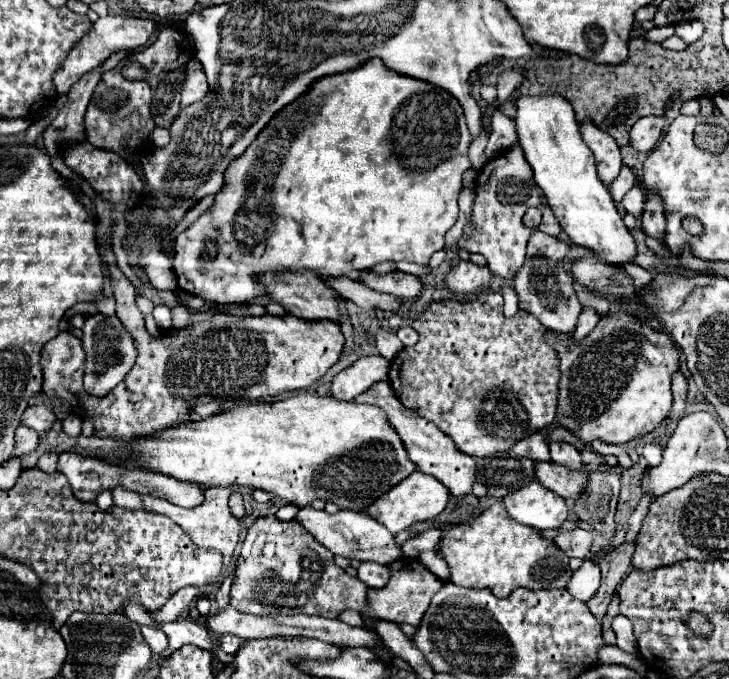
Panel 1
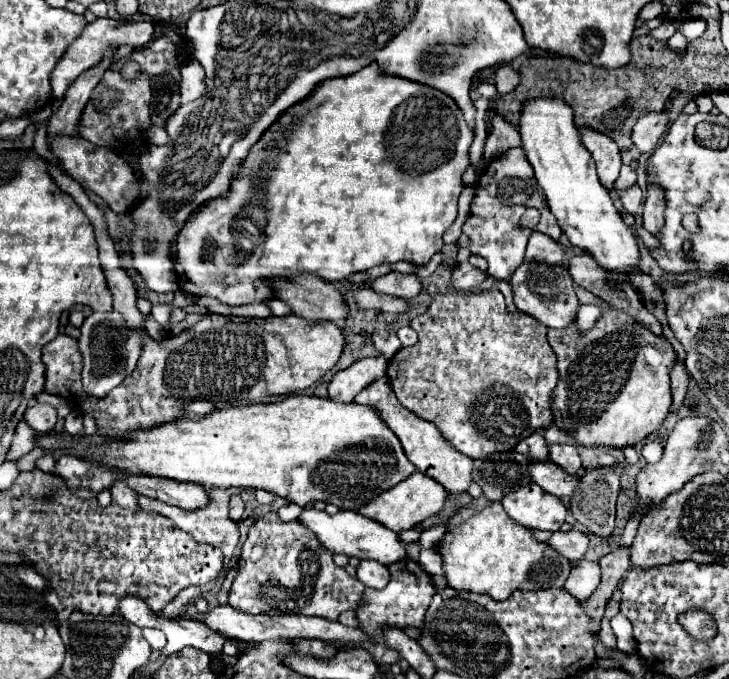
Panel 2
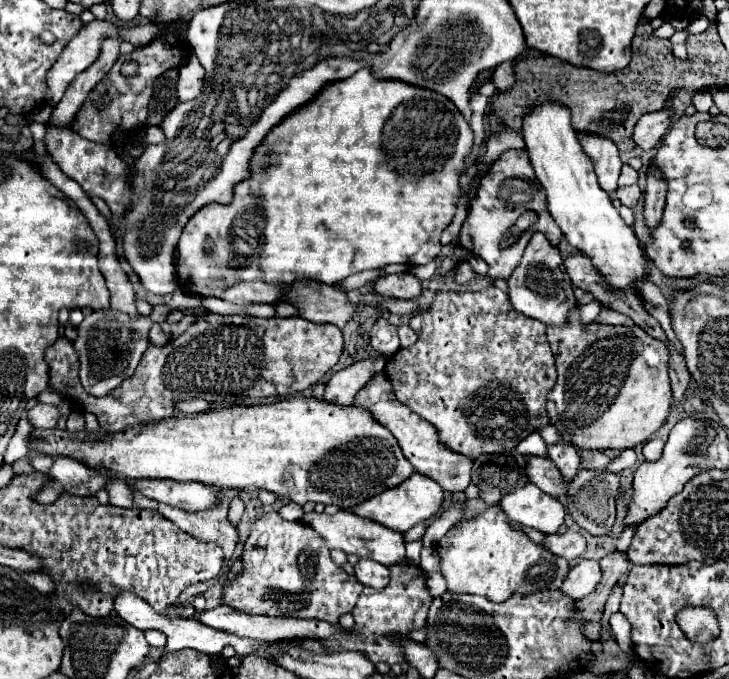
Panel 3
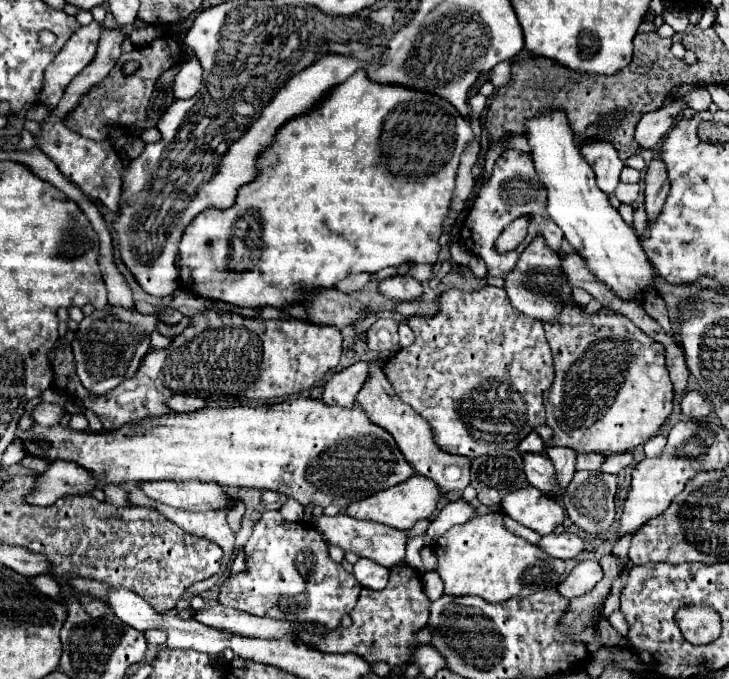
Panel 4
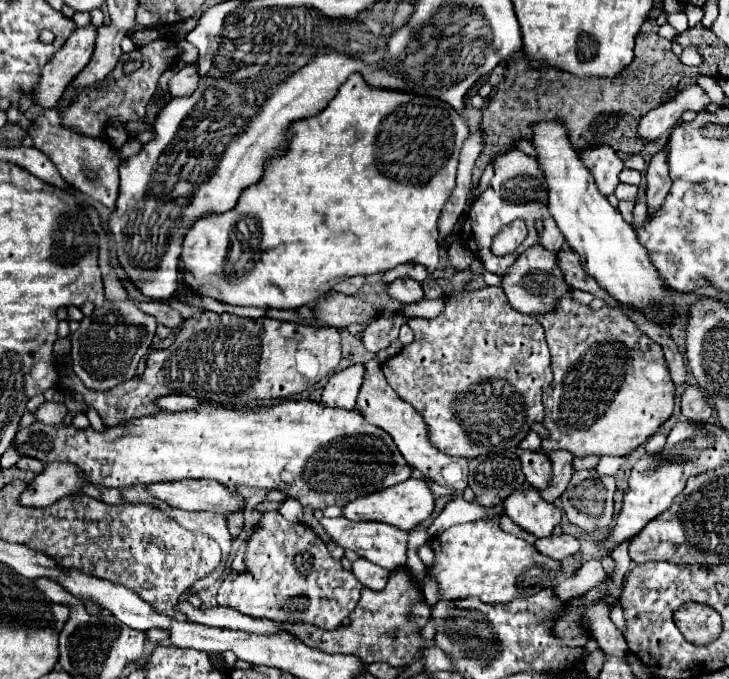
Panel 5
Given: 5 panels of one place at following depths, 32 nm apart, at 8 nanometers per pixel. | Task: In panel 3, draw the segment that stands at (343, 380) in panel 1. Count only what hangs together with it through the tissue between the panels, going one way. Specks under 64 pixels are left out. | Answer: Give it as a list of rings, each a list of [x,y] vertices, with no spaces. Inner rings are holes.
[[[378,356],[378,358],[366,358],[360,362],[354,362],[352,366],[334,372],[330,382],[326,384],[326,400],[334,402],[334,404],[354,404],[354,396],[358,394],[360,388],[364,388],[364,384],[368,384],[368,380],[380,372],[384,374],[384,364],[386,358]]]

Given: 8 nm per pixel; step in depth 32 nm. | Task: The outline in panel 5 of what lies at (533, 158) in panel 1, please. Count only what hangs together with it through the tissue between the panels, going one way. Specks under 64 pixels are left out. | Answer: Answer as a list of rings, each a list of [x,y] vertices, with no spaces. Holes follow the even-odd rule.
[[[536,124],[532,128],[532,146],[536,150],[538,168],[548,184],[548,212],[562,230],[570,248],[580,256],[584,270],[608,290],[620,304],[640,308],[650,320],[670,320],[672,300],[664,288],[664,280],[652,266],[648,252],[638,242],[636,230],[624,222],[620,212],[610,206],[608,198],[596,188],[590,168],[578,158],[568,134],[560,124]],[[660,304],[660,314],[654,316],[650,308]]]

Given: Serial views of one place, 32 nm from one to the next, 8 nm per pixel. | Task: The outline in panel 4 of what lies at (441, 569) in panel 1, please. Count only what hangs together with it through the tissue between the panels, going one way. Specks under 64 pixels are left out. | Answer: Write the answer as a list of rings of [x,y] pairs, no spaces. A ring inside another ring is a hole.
[[[424,546],[424,548],[420,550],[420,556],[424,558],[424,568],[426,568],[426,572],[430,572],[430,570],[436,570],[436,564],[438,564],[438,560],[436,560],[436,552],[434,552],[432,548]]]

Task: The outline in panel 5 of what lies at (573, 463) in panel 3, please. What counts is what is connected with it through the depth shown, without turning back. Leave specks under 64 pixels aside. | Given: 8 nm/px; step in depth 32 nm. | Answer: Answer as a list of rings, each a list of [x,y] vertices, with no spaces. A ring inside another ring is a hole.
[[[560,450],[560,452],[550,452],[548,456],[550,456],[550,460],[552,460],[552,470],[554,470],[554,474],[552,474],[552,484],[550,484],[550,488],[542,490],[540,494],[542,494],[544,500],[556,502],[556,500],[560,498],[560,494],[566,490],[572,474],[574,474],[574,468],[572,468],[574,456],[572,456],[572,452],[564,452],[564,450]]]

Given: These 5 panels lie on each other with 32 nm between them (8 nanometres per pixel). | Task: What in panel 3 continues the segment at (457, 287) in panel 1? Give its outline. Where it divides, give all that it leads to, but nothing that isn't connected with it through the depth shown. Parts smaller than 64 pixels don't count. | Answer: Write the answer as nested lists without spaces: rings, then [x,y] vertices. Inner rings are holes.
[[[460,262],[460,266],[456,266],[454,274],[456,274],[456,282],[460,286],[468,286],[468,284],[472,284],[478,278],[478,274],[474,272],[474,268],[468,262]]]

